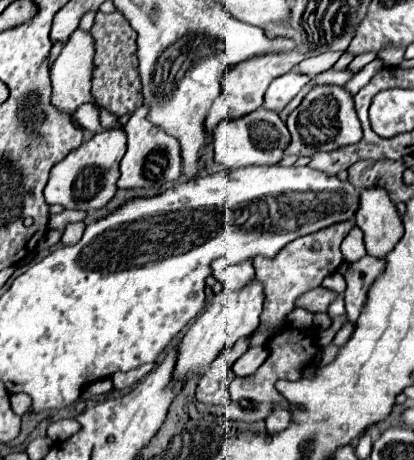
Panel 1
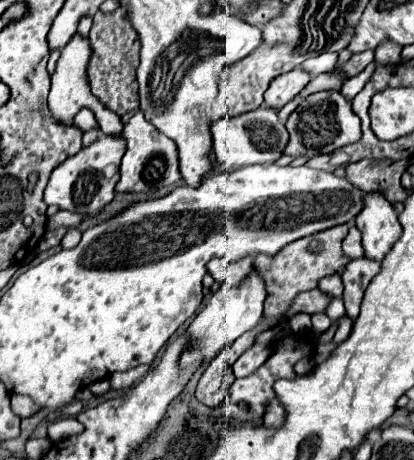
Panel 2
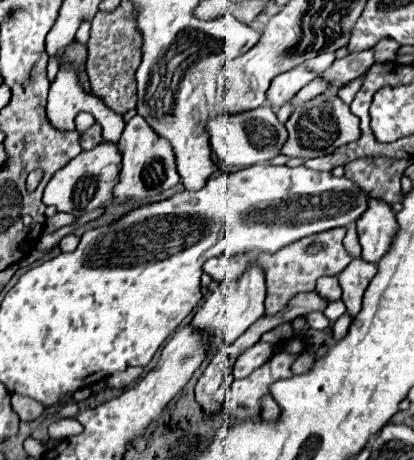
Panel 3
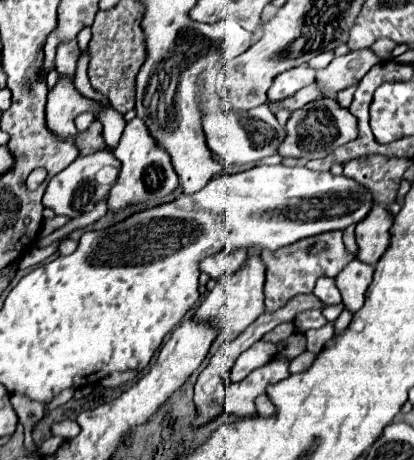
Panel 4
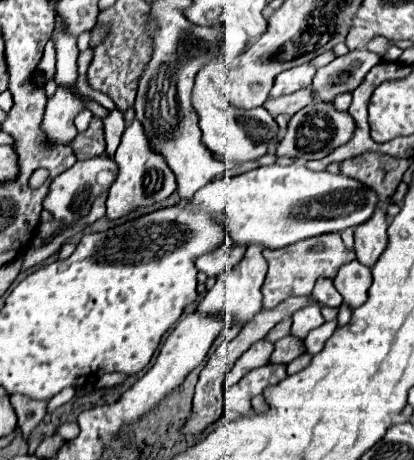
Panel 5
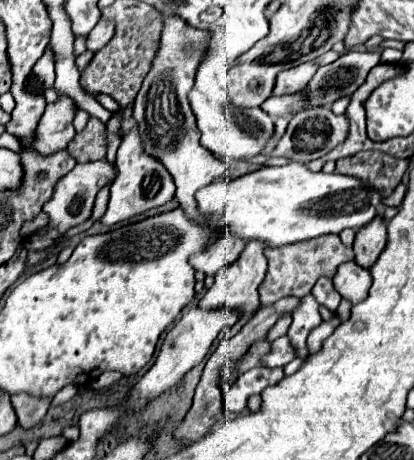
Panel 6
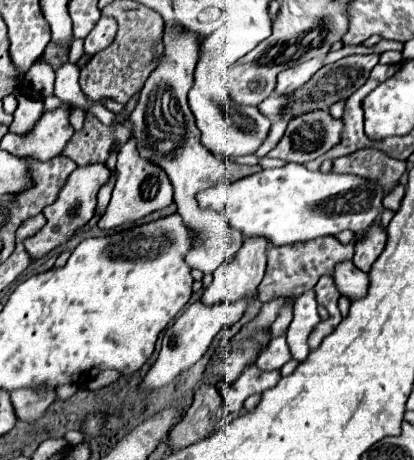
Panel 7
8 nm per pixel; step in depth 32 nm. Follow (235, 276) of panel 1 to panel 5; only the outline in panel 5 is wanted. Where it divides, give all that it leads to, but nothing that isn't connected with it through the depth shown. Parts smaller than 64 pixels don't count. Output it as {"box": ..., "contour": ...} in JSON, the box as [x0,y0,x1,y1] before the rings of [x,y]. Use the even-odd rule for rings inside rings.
{"box":[196,244,246,278],"contour":[[[224,244],[224,248],[218,248],[208,256],[200,256],[200,260],[196,260],[196,268],[206,276],[218,278],[224,270],[238,266],[240,260],[244,258],[244,252],[246,248],[240,244],[236,244],[236,248],[232,248],[232,244]]]}

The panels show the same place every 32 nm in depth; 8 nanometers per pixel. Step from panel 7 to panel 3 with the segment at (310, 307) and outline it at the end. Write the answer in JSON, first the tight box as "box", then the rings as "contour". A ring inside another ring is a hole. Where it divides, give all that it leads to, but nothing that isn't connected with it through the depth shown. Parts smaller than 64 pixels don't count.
{"box":[306,312,330,330],"contour":[[[310,312],[310,314],[306,314],[306,320],[308,320],[310,328],[318,328],[318,330],[328,328],[328,324],[330,324],[330,320],[322,312],[314,312],[314,314]]]}

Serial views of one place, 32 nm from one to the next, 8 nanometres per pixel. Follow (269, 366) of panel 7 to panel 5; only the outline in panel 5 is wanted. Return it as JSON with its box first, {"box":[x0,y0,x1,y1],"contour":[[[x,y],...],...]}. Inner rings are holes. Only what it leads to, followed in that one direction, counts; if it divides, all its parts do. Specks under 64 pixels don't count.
{"box":[270,336,304,364],"contour":[[[286,336],[282,340],[278,340],[274,344],[274,352],[270,356],[270,362],[278,362],[278,364],[288,364],[292,362],[294,358],[298,358],[302,352],[304,352],[304,340],[302,338],[296,338],[296,336]]]}

